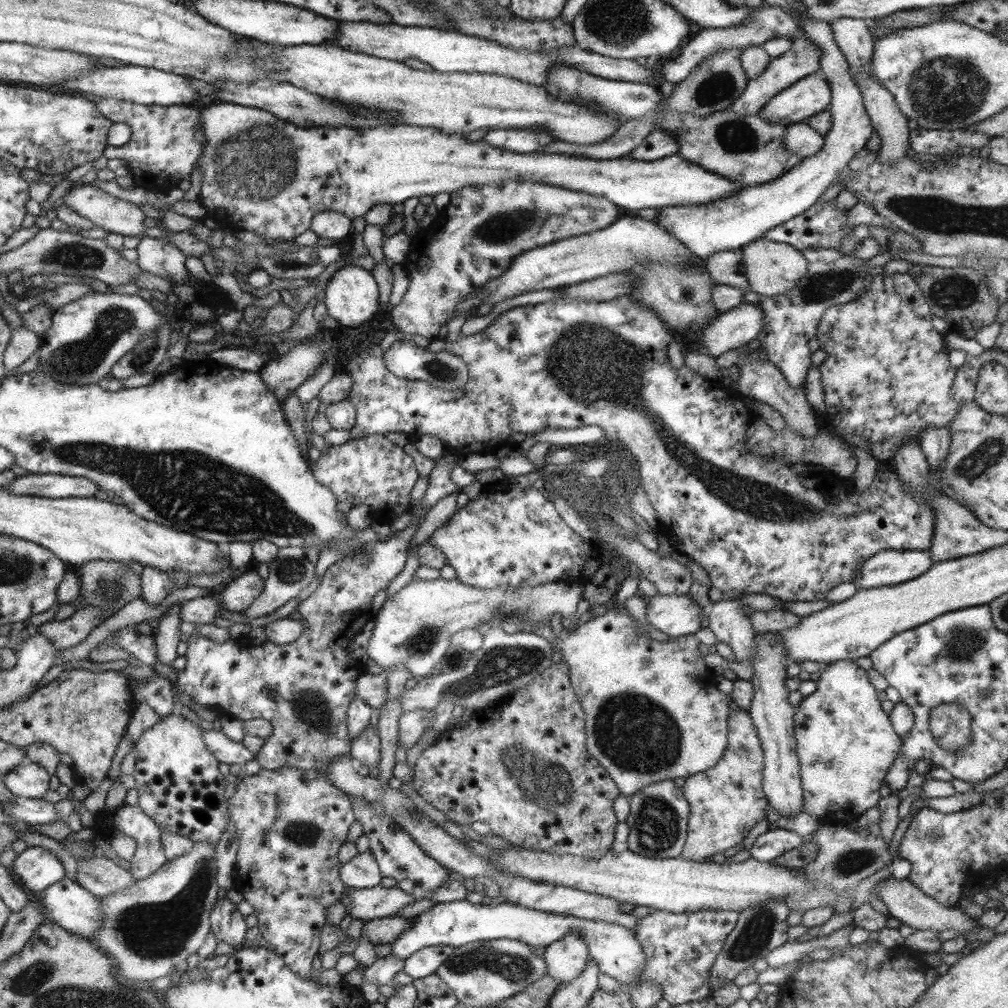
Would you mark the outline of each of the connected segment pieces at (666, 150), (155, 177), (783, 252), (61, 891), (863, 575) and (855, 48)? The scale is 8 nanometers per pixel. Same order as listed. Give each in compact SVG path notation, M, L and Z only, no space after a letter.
M655 128L643 144L639 144L639 148L635 148L629 158L631 160L643 160L643 162L651 162L651 160L661 160L665 156L677 156L679 154L679 144L675 144L673 140L673 132L667 132L663 128Z
M97 96L93 100L101 116L111 120L113 124L123 122L131 130L131 138L127 144L115 148L107 146L103 156L107 160L111 158L121 158L129 166L129 174L133 176L133 186L135 188L145 188L147 192L165 194L171 192L183 176L191 176L203 146L205 146L205 134L203 134L203 122L201 114L193 108L187 106L141 106L141 104L131 104L127 100L115 100L115 98L101 98Z
M763 238L743 246L741 258L743 258L743 268L745 268L745 278L749 282L749 290L761 294L763 298L771 298L775 294L789 290L805 274L807 264L809 264L801 256L801 252L795 250L793 246L775 244L773 240L763 240Z
M65 878L45 888L41 892L41 904L51 920L73 936L83 936L83 940L89 940L93 932L101 928L101 900L89 894L83 886L77 886L77 882Z
M883 550L877 556L871 556L853 576L855 586L863 588L889 588L895 584L905 584L909 580L917 580L917 576L925 574L933 566L933 560L927 550L905 550L893 552Z
M841 18L831 22L831 34L833 40L841 52L841 56L845 58L849 72L857 76L857 86L861 90L863 96L863 106L865 112L869 116L869 120L873 122L873 128L877 130L877 136L881 140L881 154L877 156L877 162L883 162L887 166L893 166L899 162L899 158L903 158L907 154L909 148L909 126L911 122L899 112L897 102L893 100L893 96L889 94L889 90L885 90L873 76L869 76L871 72L871 54L873 54L873 34L869 32L869 24L873 24L873 20L853 20L853 18Z

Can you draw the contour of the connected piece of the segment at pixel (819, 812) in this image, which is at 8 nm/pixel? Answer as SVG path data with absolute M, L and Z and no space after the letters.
M851 660L829 664L815 682L815 694L801 700L793 718L801 766L803 812L821 818L823 826L849 828L849 824L857 822L863 812L879 804L879 786L885 782L891 764L897 760L903 740L895 734L889 716L881 710L877 690L869 684L865 670L857 668Z

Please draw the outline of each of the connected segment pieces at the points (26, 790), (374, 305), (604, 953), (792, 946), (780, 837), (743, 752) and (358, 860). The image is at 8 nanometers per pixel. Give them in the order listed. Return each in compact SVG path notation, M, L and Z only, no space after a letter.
M23 762L21 766L13 768L13 772L3 776L3 784L13 796L31 800L41 800L49 792L49 780L51 774L47 774L45 768L29 762Z
M341 266L327 282L323 290L323 302L327 308L327 316L331 316L341 328L355 328L359 324L365 324L369 318L373 318L375 310L379 308L379 286L371 272L359 266Z
M467 900L435 904L431 910L411 920L411 926L401 936L397 936L397 940L391 944L391 954L405 962L405 958L415 956L417 952L421 952L421 948L429 948L429 946L459 948L465 944L487 942L487 940L515 940L533 950L533 948L547 948L555 940L561 940L561 936L565 936L567 932L581 934L581 940L585 942L589 950L589 960L593 960L599 972L611 976L621 988L627 988L627 984L633 984L635 980L639 980L645 968L645 954L641 952L641 946L637 944L635 934L627 932L625 928L615 926L615 924L605 924L605 922L543 914L543 912L525 910L513 904L505 904L505 902L497 906L489 906L489 902L469 904Z
M851 922L849 926L829 934L829 936L823 936L823 938L813 938L809 942L785 942L781 944L779 948L775 948L767 958L767 966L769 968L781 968L785 964L793 964L793 962L799 962L801 958L805 958L809 952L813 950L841 950L845 946L849 946L849 932L855 928L855 924Z
M767 830L755 838L753 846L749 848L749 854L757 862L771 862L773 858L793 848L799 848L801 844L801 836L791 830Z
M745 710L729 712L729 736L727 748L717 760L713 768L707 772L689 776L683 784L683 796L689 802L689 824L687 824L687 840L679 858L693 862L711 862L713 854L723 854L725 850L731 854L735 844L741 844L747 832L763 820L763 750L751 724L751 718Z
M367 850L353 856L349 862L341 864L341 882L353 890L377 888L383 874L375 856Z

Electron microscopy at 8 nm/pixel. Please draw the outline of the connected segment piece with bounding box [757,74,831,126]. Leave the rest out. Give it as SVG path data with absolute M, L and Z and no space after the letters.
M811 74L803 80L797 80L789 88L781 90L777 96L773 96L759 110L757 116L767 122L783 120L789 126L805 122L811 116L817 116L819 112L825 112L829 102L831 102L829 84L819 74Z

